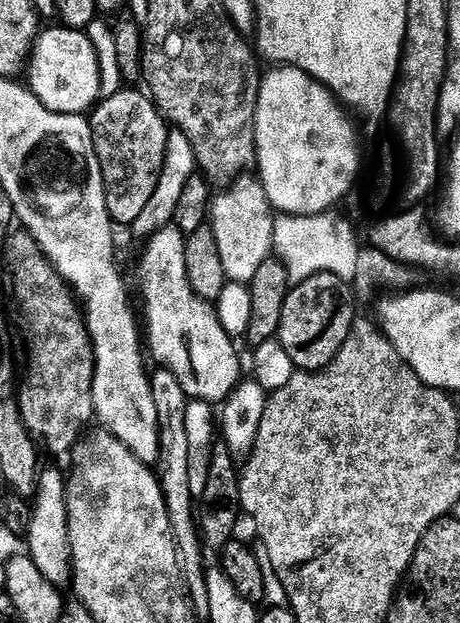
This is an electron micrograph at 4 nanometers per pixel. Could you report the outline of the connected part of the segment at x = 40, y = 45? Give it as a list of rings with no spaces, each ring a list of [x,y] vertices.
[[[43,28],[34,42],[32,60],[28,65],[29,88],[42,104],[57,113],[77,115],[81,109],[89,110],[102,97],[100,67],[90,38],[81,29]]]

